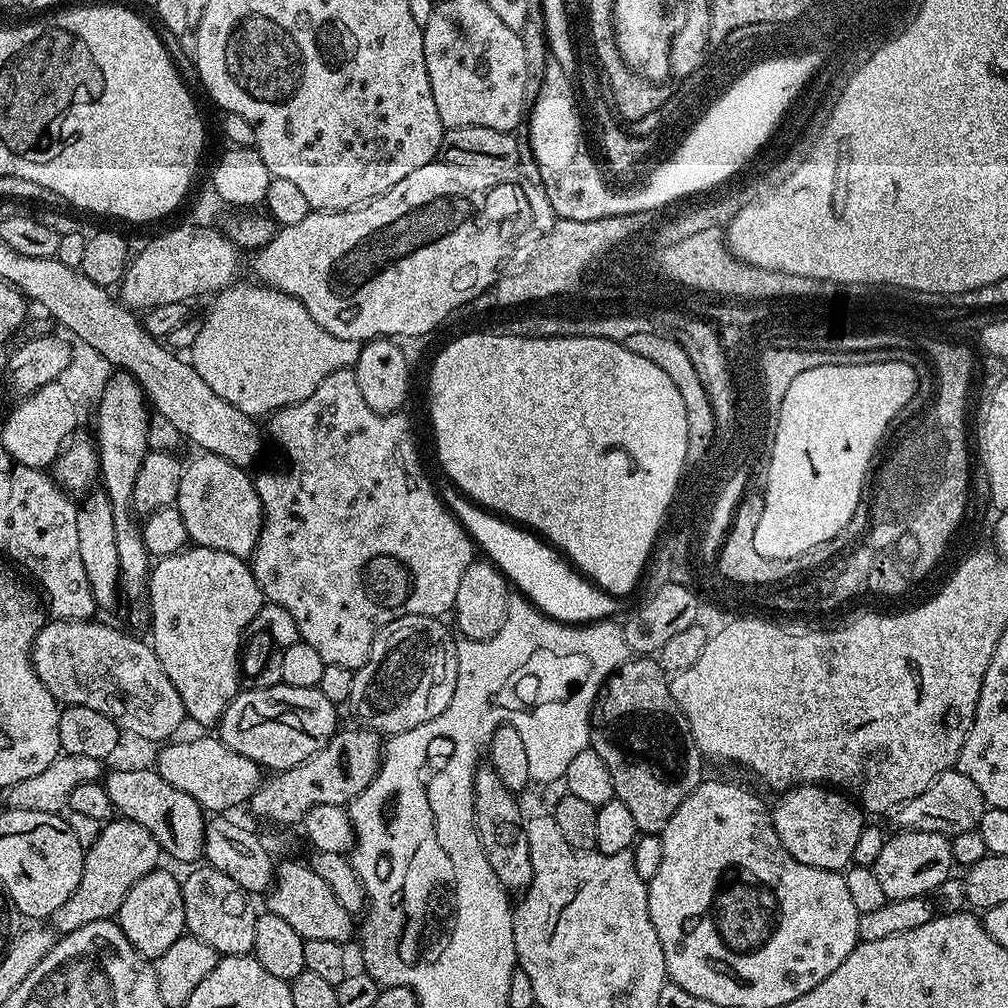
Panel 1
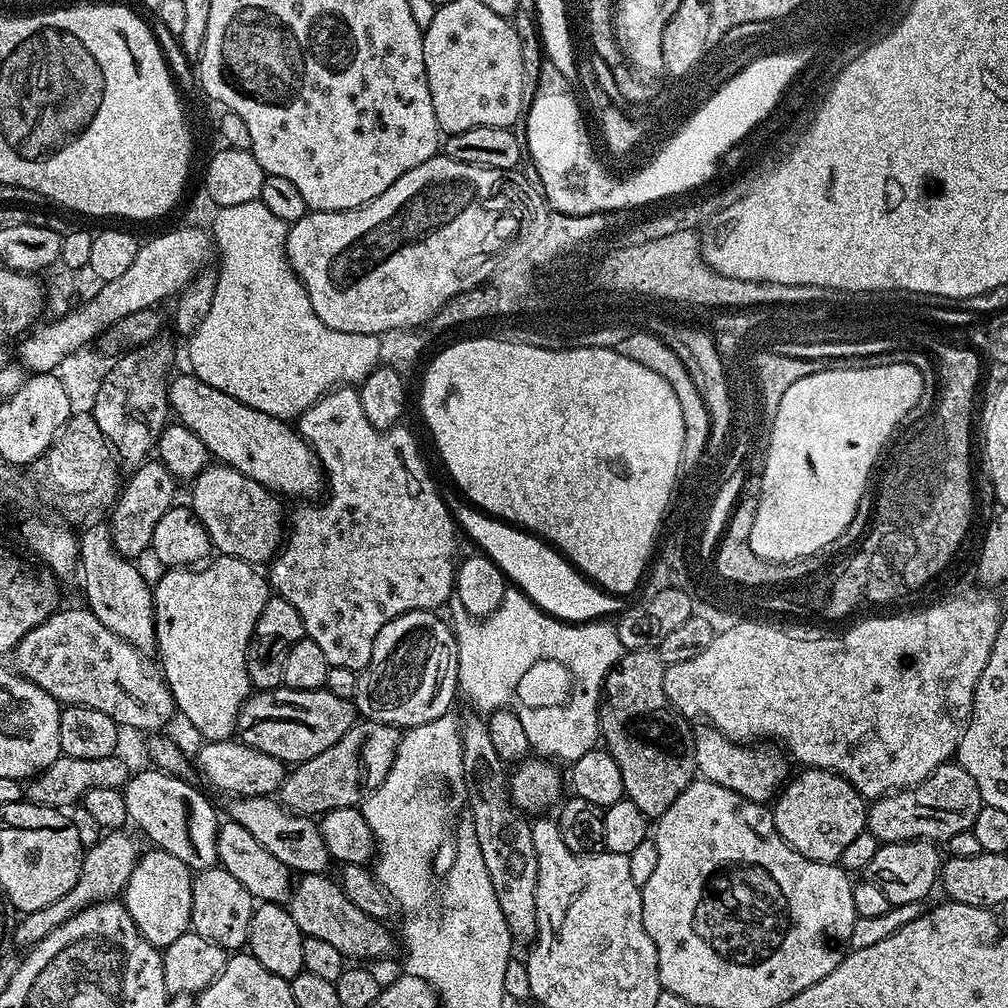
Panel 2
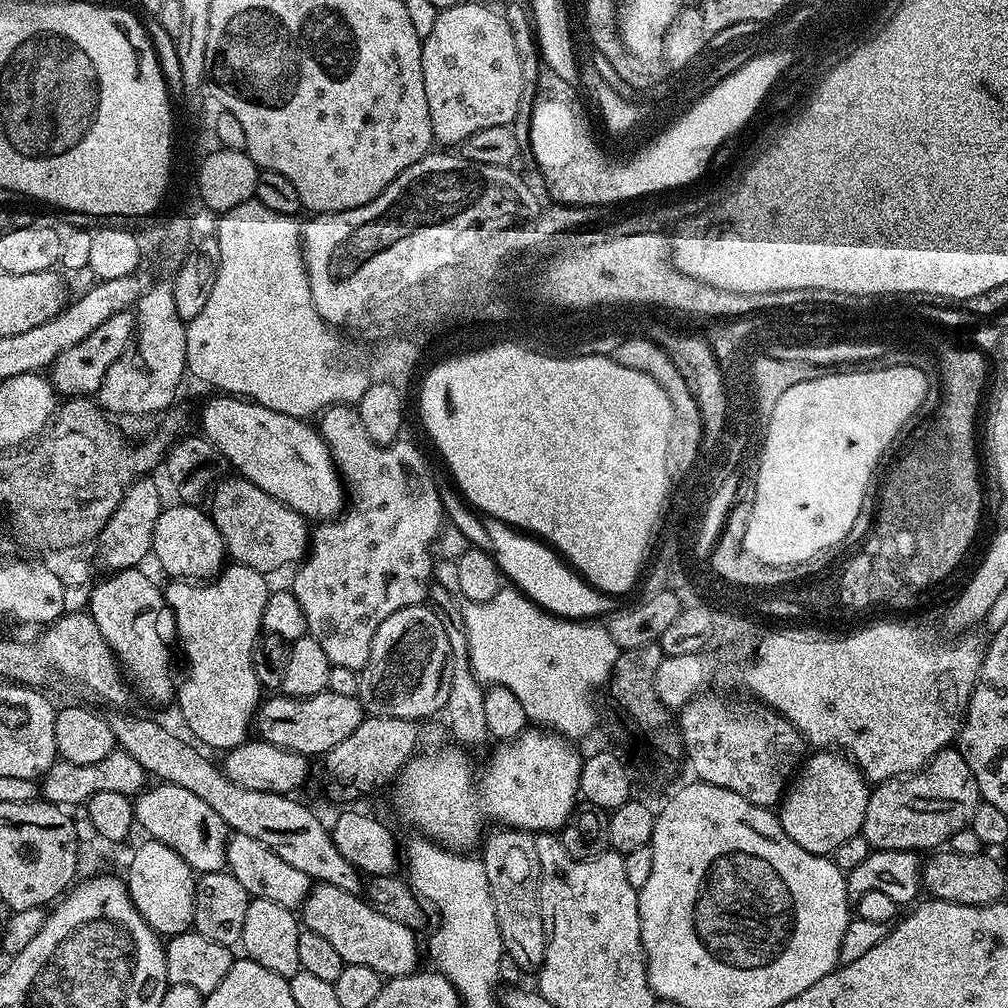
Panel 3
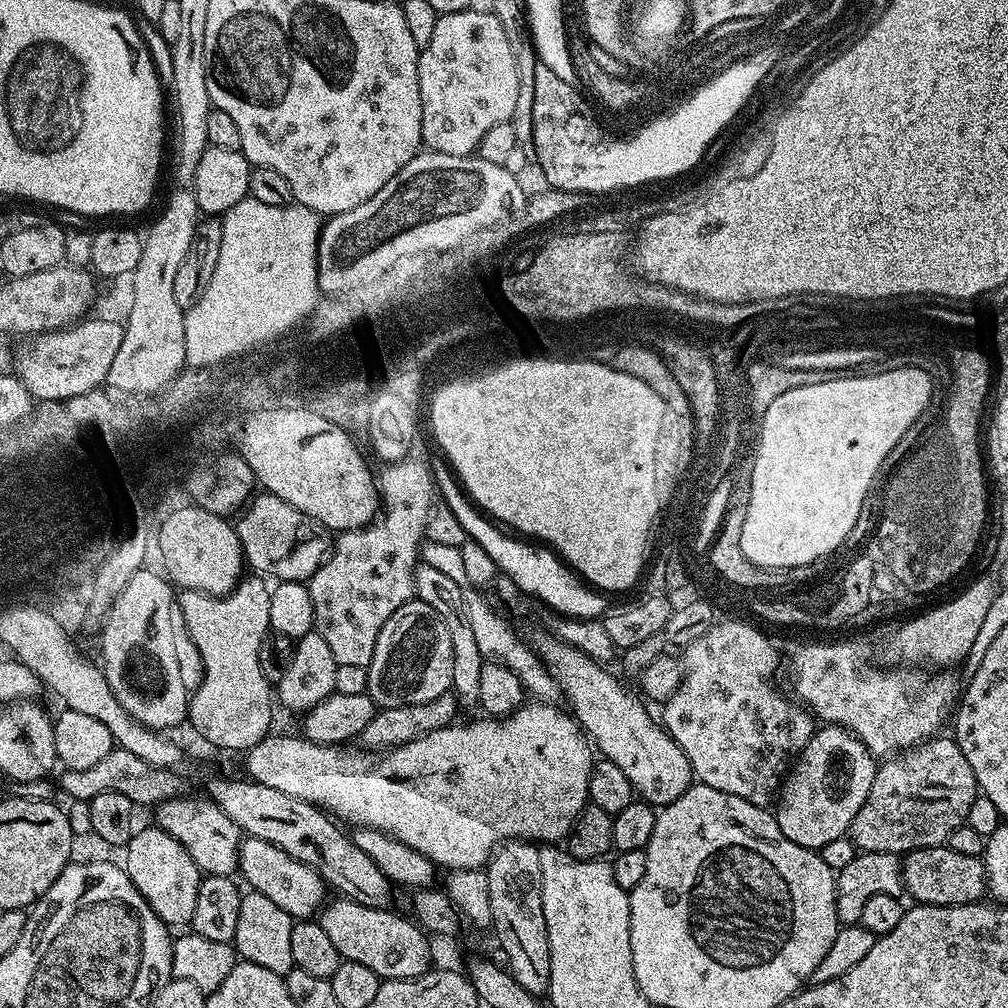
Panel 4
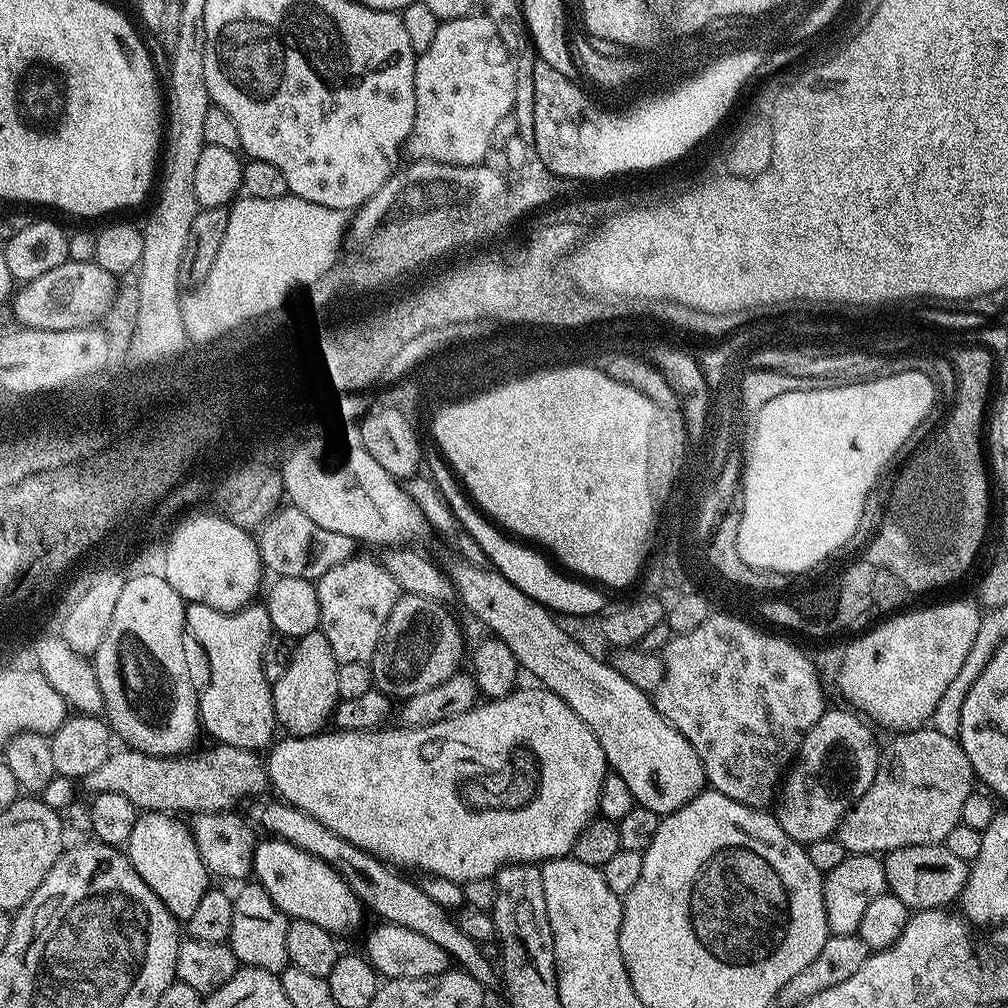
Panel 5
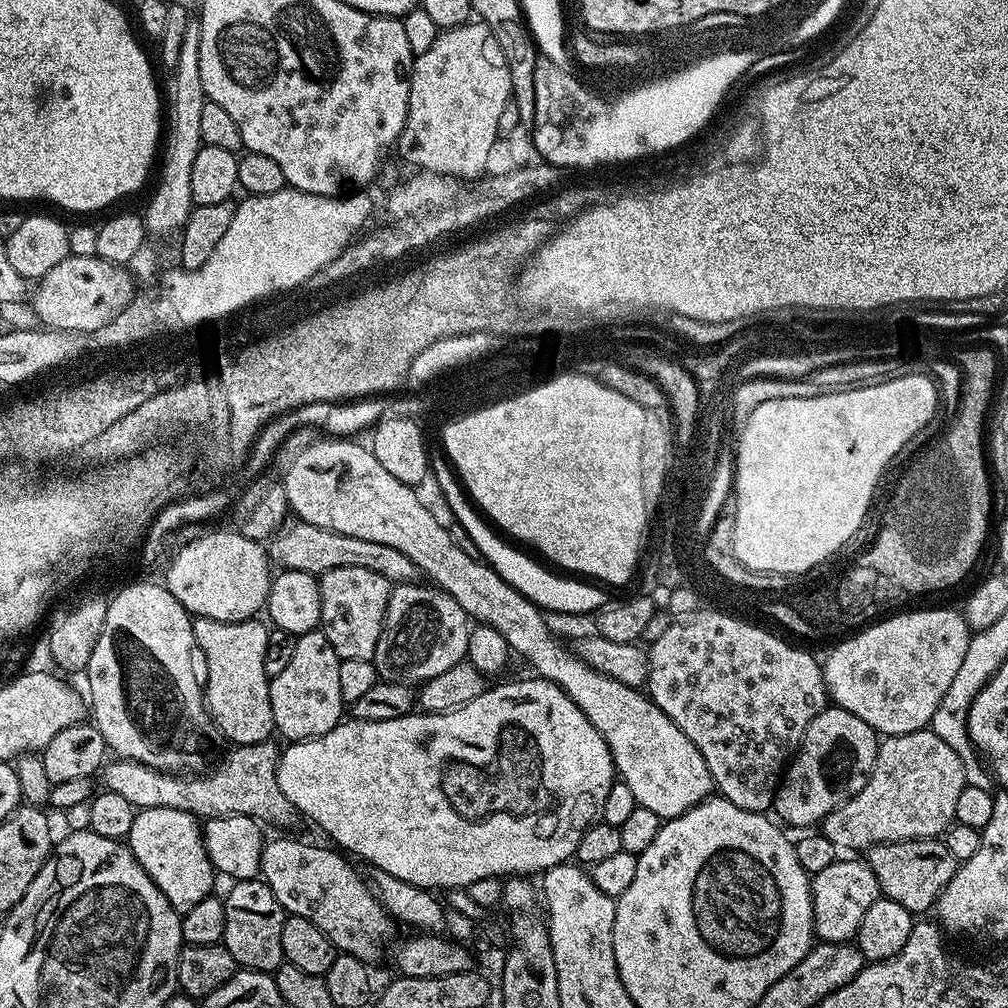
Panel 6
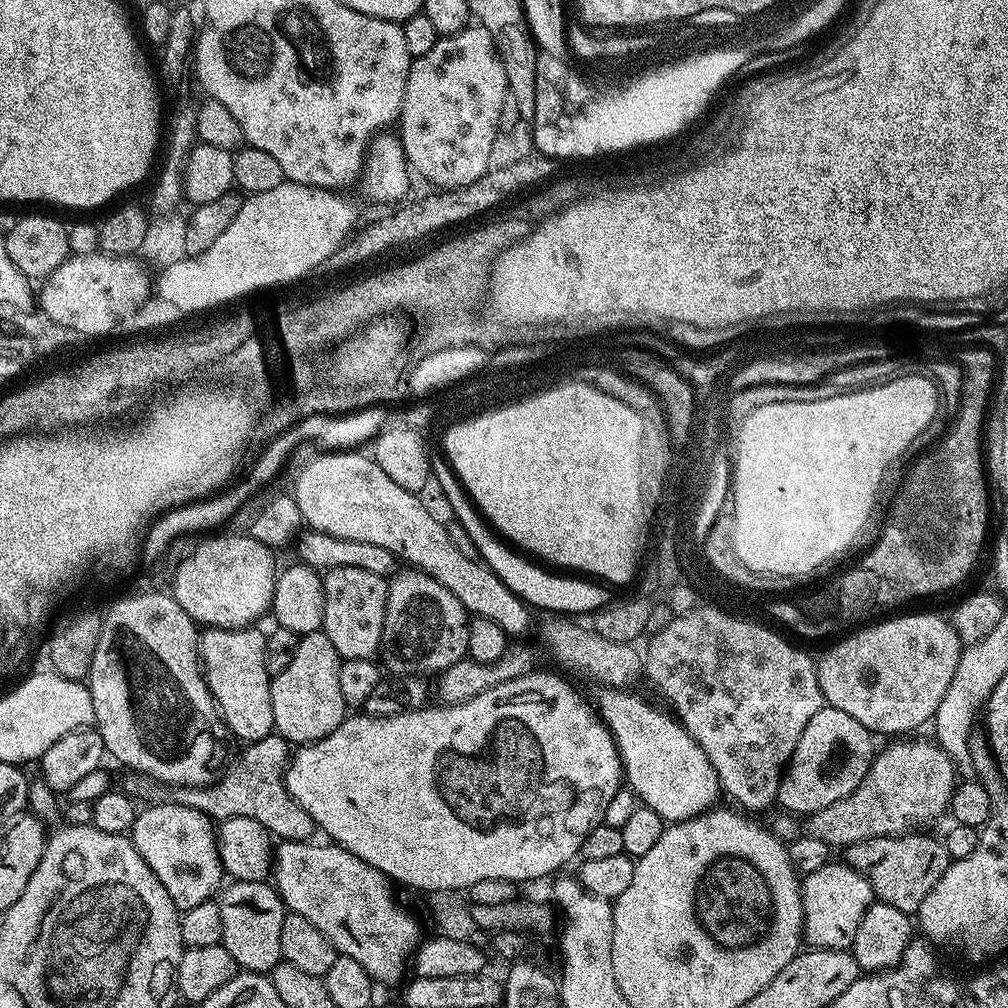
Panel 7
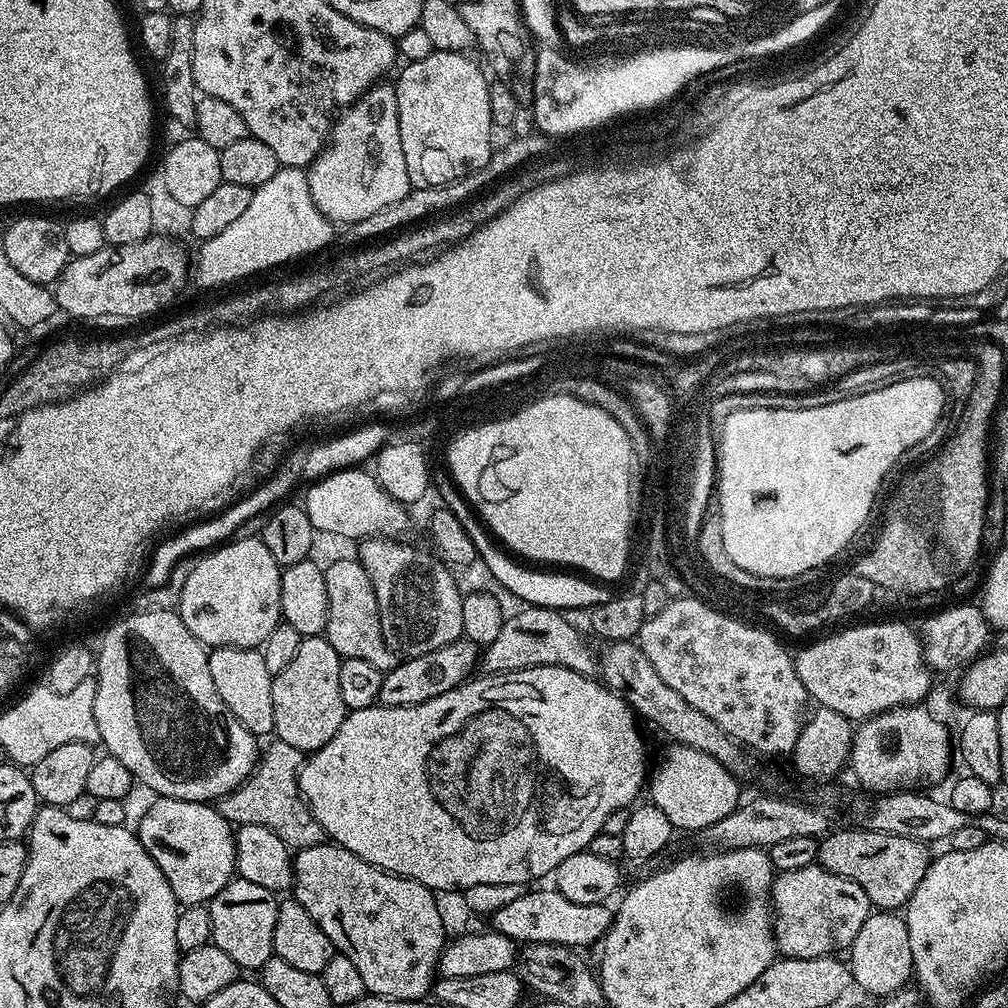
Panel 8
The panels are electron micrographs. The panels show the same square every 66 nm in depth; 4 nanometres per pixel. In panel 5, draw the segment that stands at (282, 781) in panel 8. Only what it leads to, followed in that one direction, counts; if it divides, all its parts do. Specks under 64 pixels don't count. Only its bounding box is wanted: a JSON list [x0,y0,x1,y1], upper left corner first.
[82,744,269,814]

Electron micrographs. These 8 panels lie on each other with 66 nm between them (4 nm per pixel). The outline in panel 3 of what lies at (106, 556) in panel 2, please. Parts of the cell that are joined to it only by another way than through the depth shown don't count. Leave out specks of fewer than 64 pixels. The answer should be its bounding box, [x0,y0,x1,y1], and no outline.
[90,567,174,704]

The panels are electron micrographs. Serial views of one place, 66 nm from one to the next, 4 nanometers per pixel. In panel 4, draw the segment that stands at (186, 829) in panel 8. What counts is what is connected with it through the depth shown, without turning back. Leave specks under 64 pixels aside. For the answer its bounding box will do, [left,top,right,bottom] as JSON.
[122,826,202,925]

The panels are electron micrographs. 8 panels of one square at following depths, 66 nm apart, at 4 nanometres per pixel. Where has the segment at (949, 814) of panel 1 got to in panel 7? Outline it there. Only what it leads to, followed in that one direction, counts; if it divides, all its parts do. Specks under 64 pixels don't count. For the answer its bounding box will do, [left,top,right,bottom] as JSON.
[802,740,958,846]

